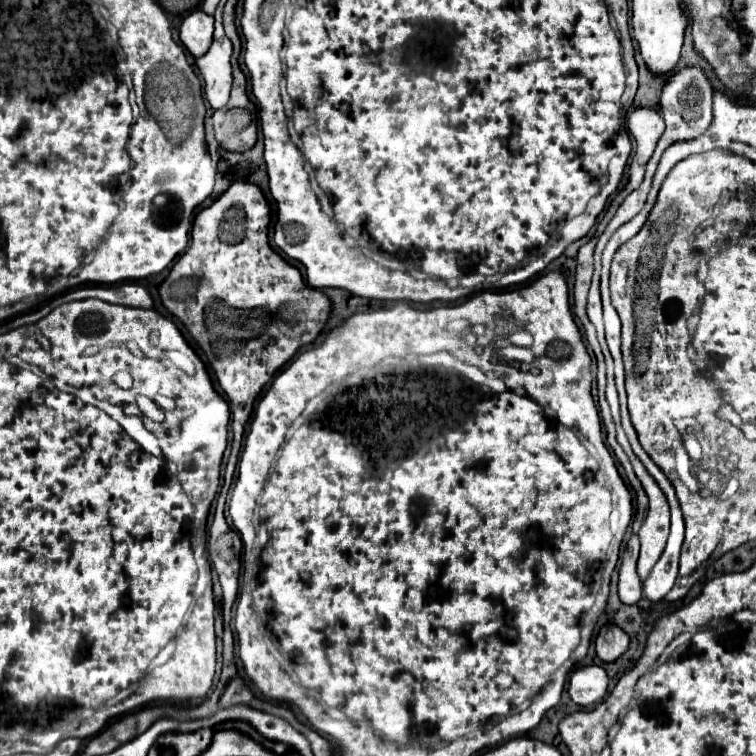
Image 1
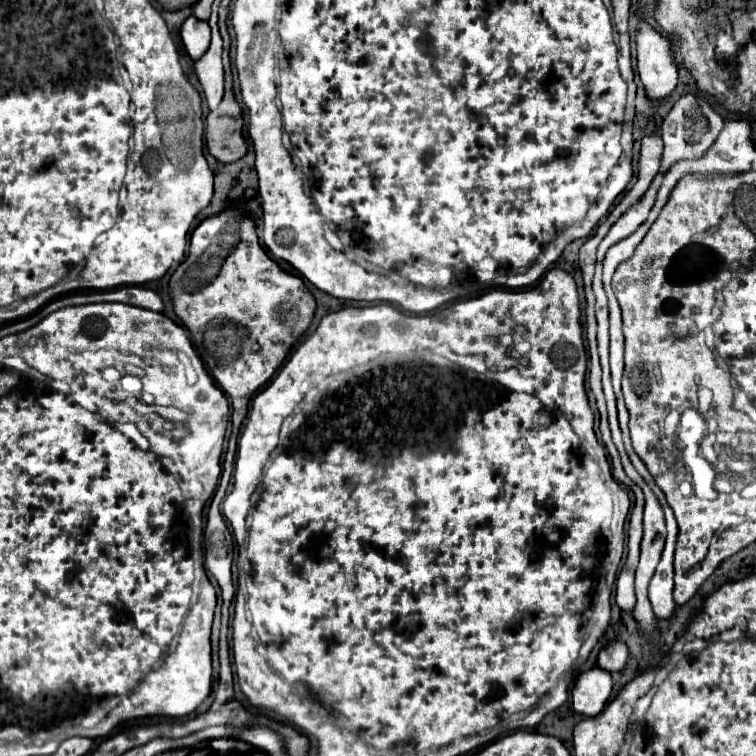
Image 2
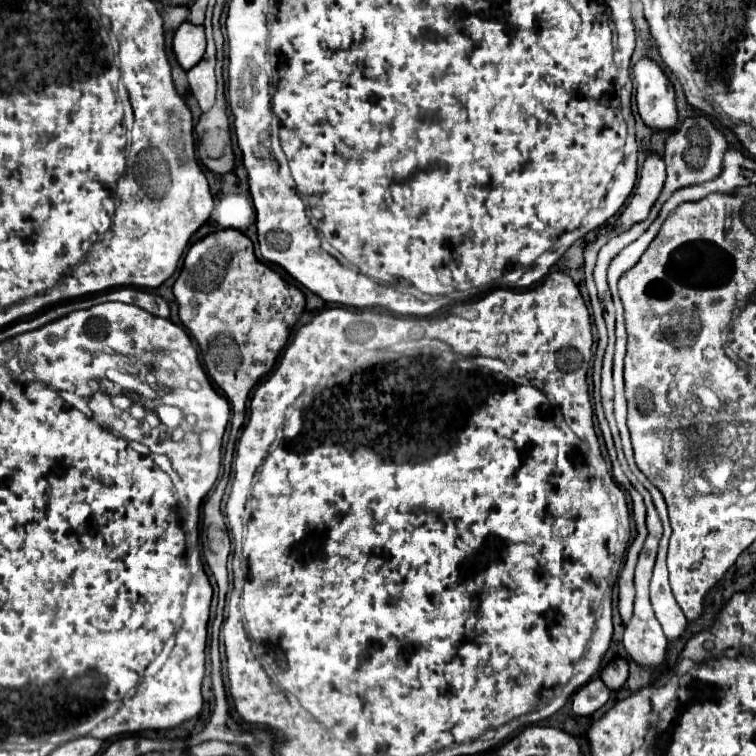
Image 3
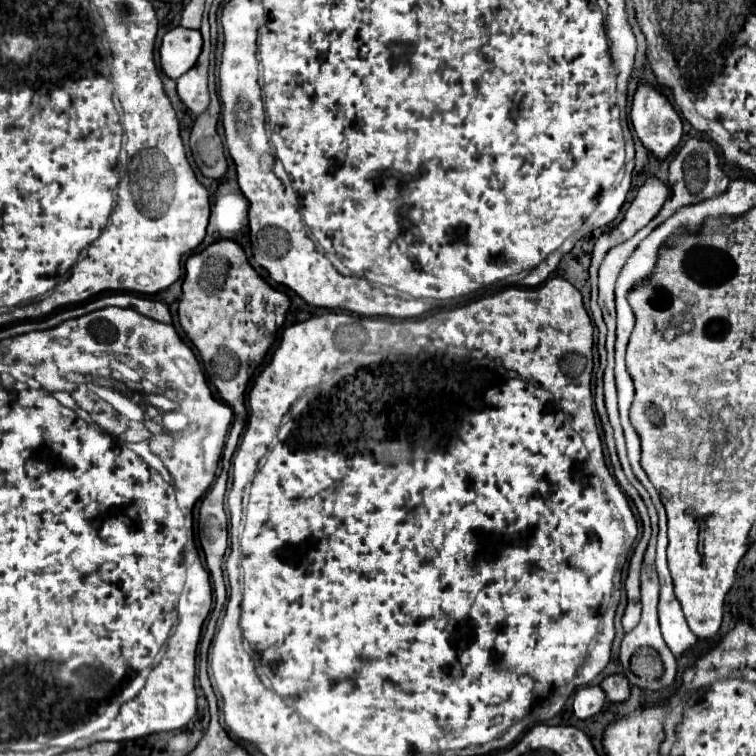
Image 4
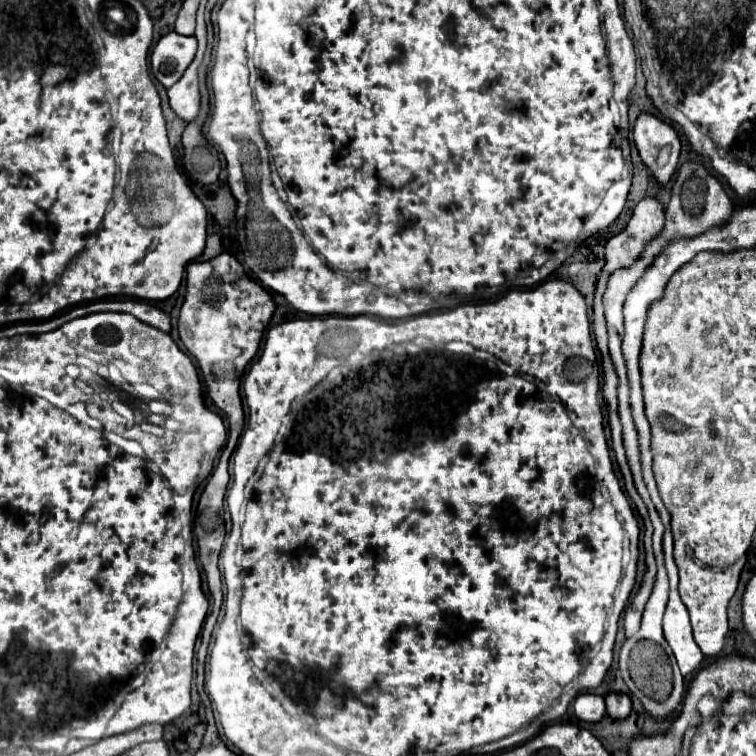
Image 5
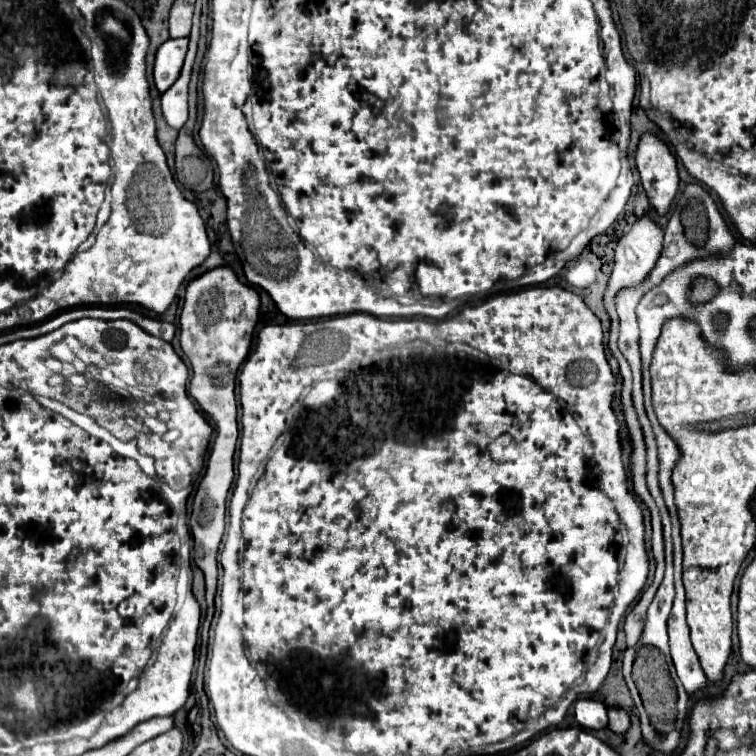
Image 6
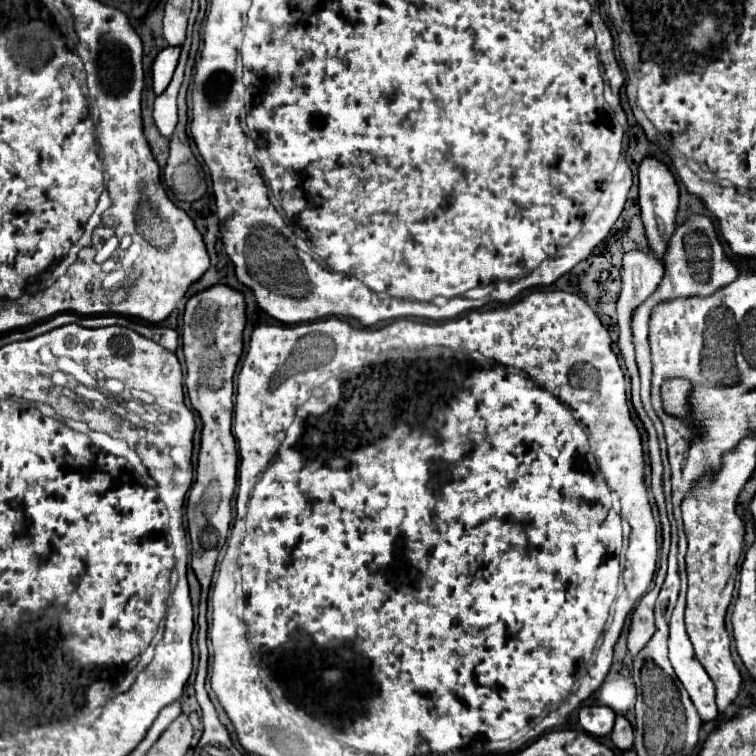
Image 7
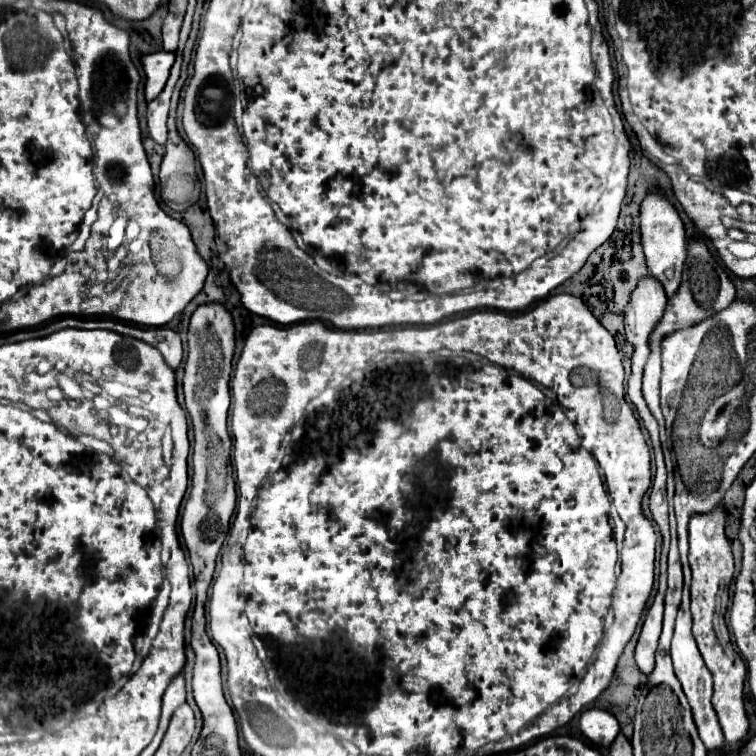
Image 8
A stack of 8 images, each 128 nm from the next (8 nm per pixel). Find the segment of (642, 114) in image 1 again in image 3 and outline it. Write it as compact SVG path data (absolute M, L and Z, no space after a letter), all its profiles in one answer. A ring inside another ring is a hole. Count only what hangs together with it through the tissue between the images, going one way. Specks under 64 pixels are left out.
M650 152L644 162L644 168L640 172L640 180L638 180L634 196L630 198L628 206L622 210L620 218L612 224L612 234L624 232L624 230L632 228L634 224L648 218L652 204L658 200L658 196L664 188L664 180L666 180L664 160L658 154Z

